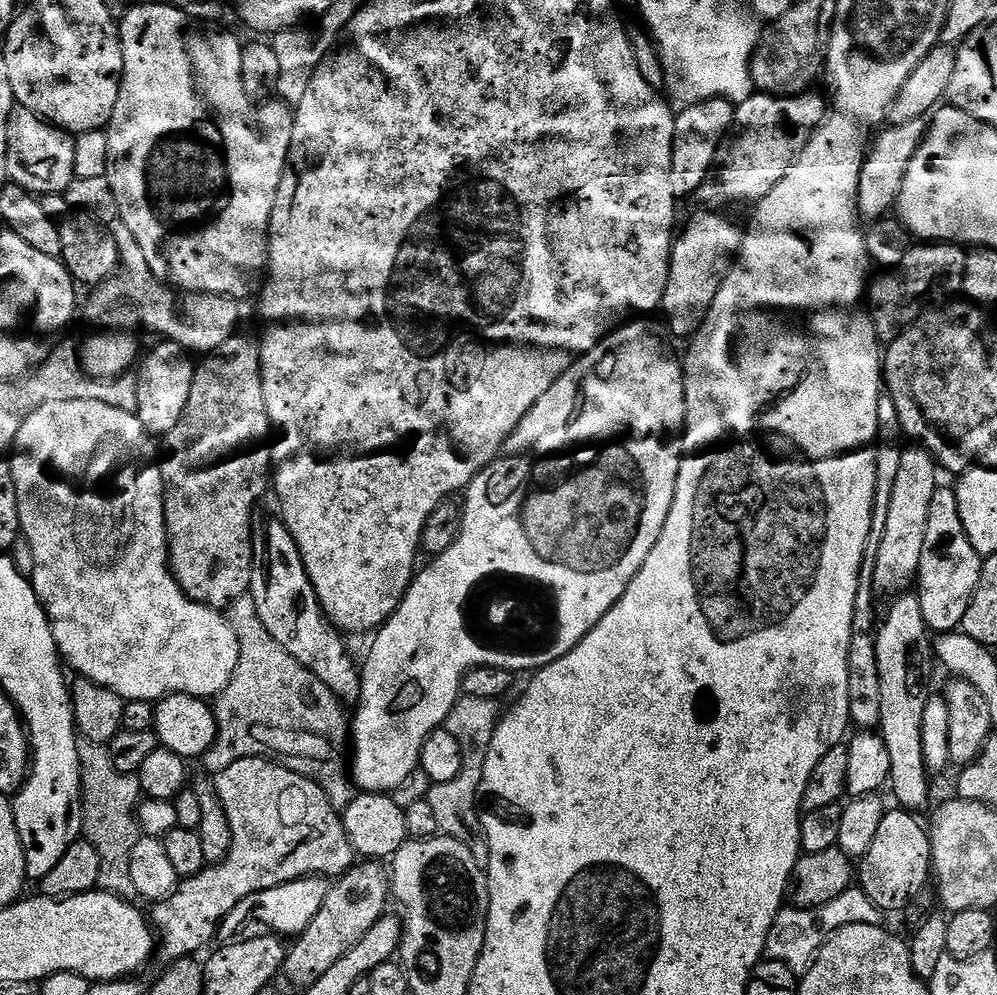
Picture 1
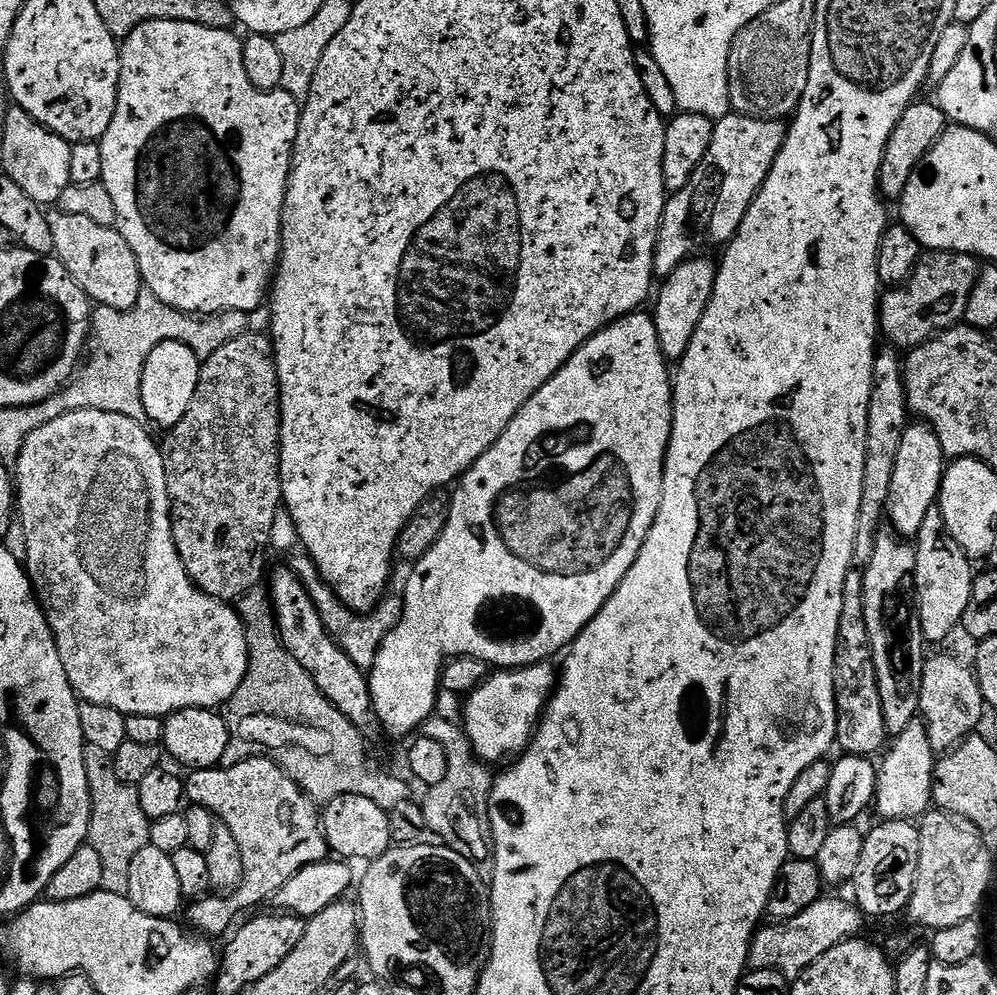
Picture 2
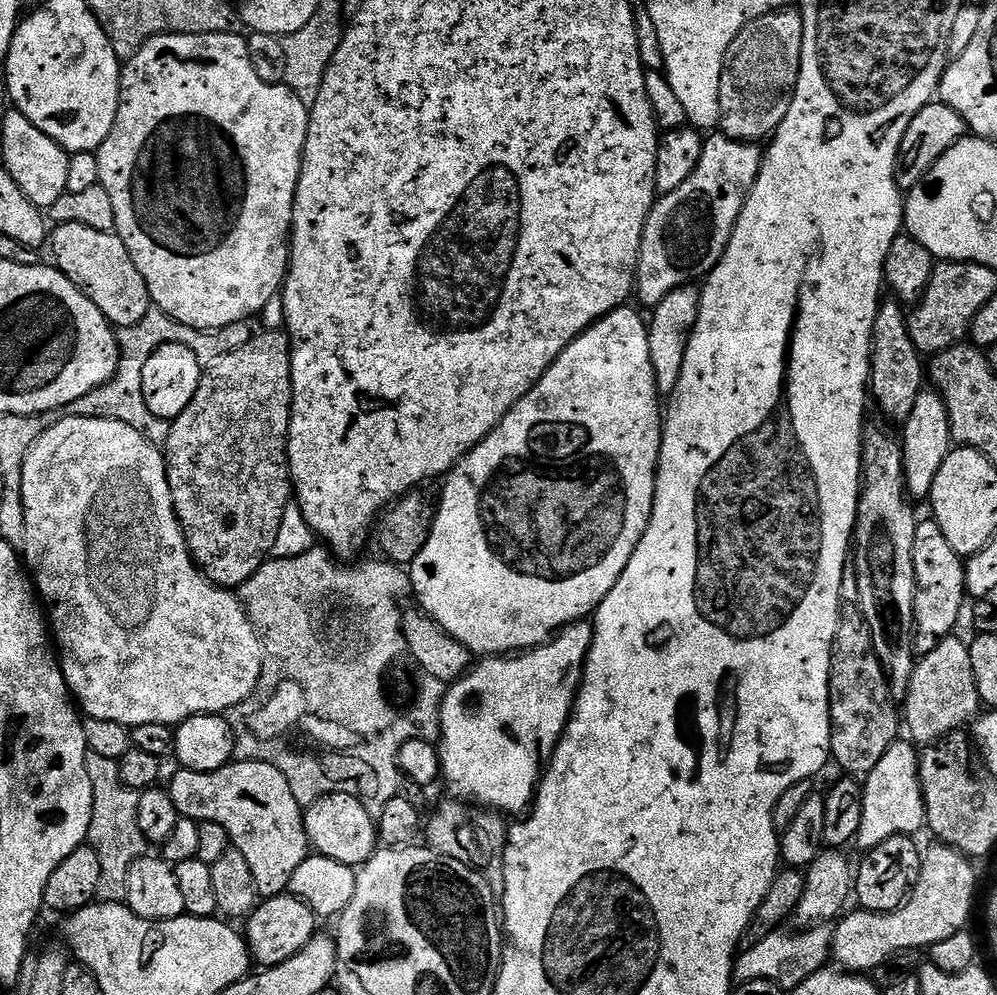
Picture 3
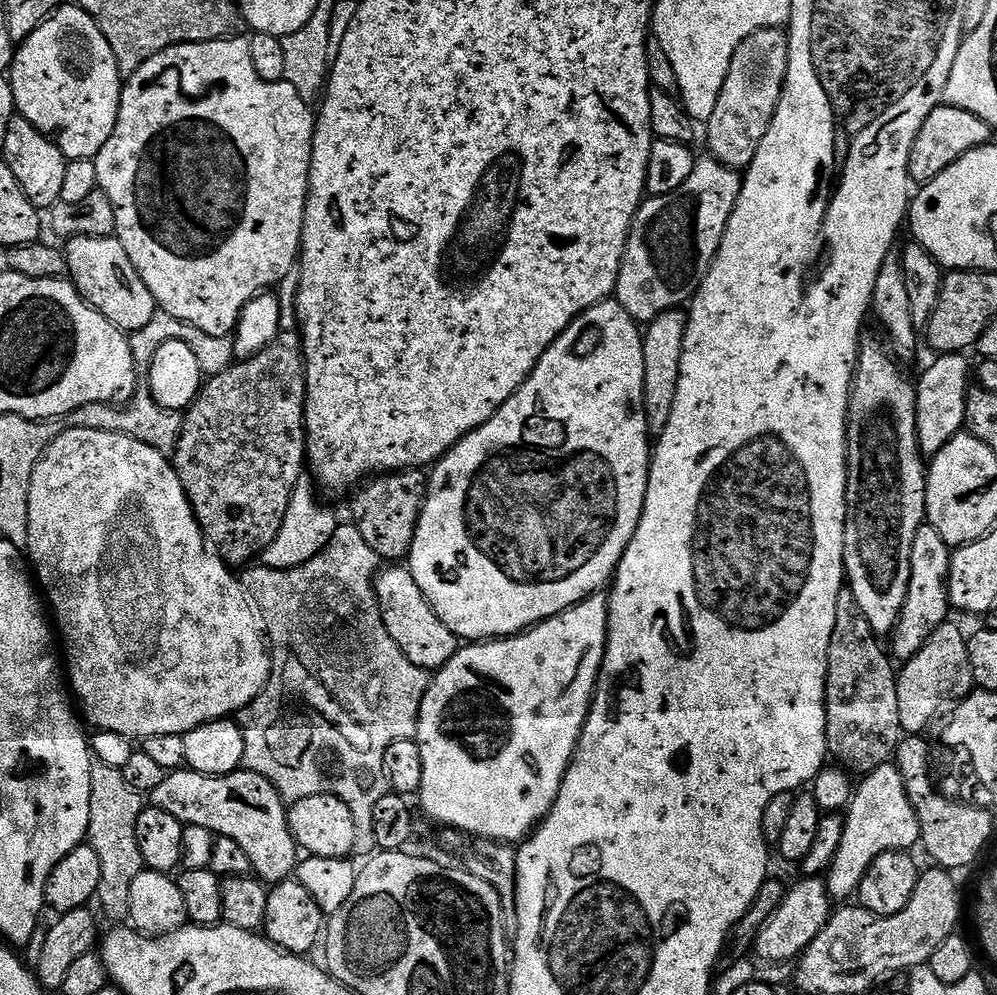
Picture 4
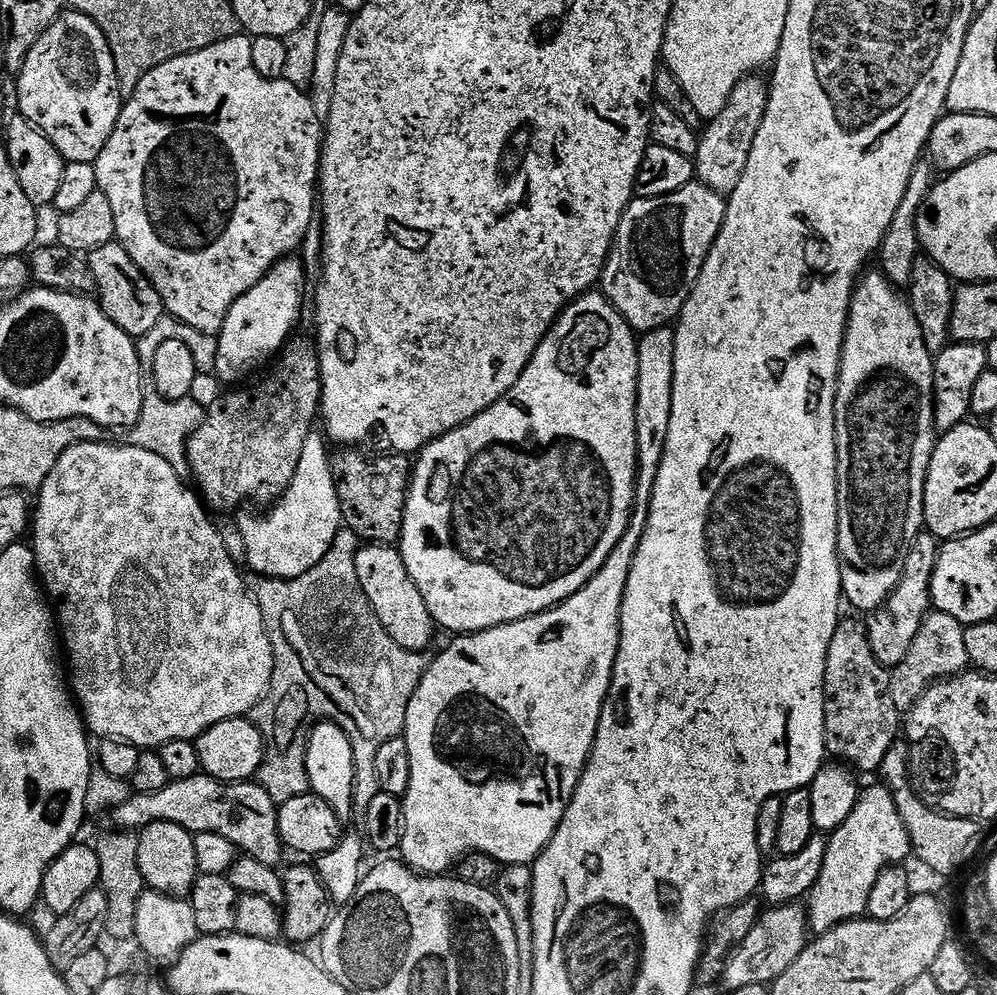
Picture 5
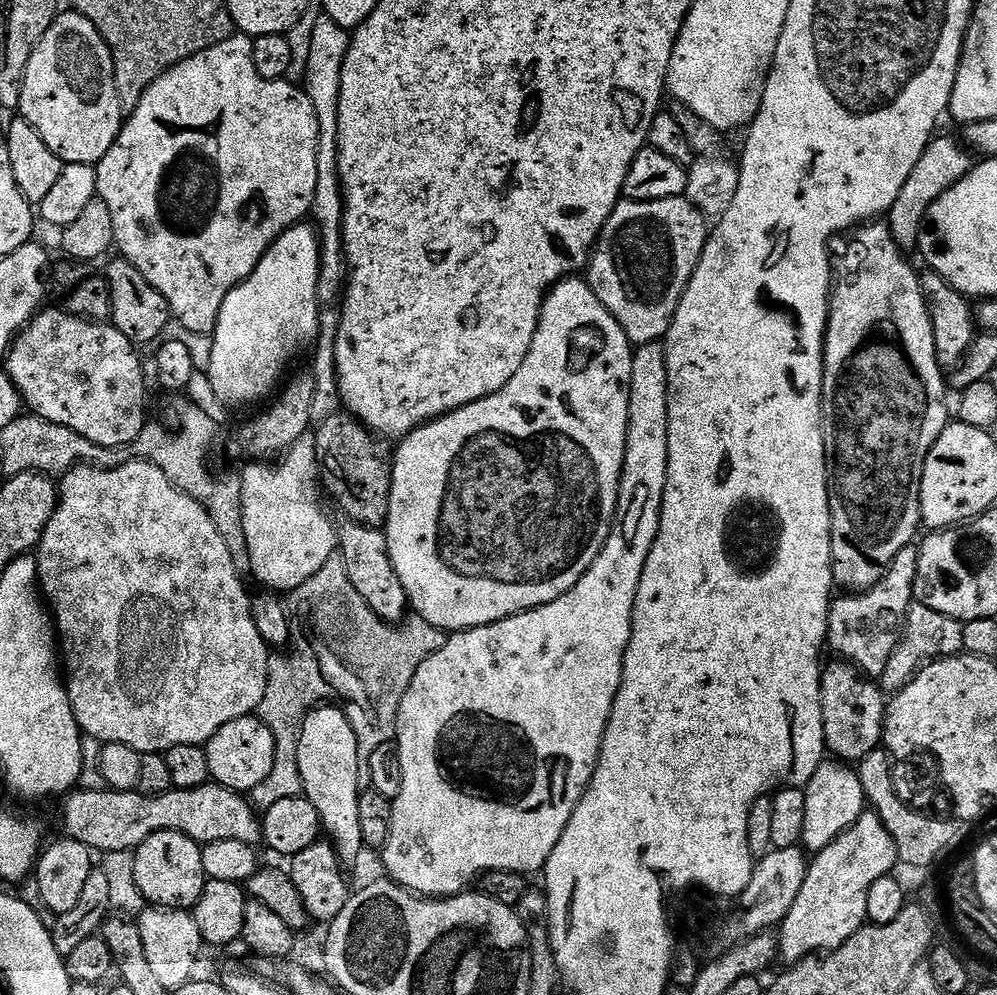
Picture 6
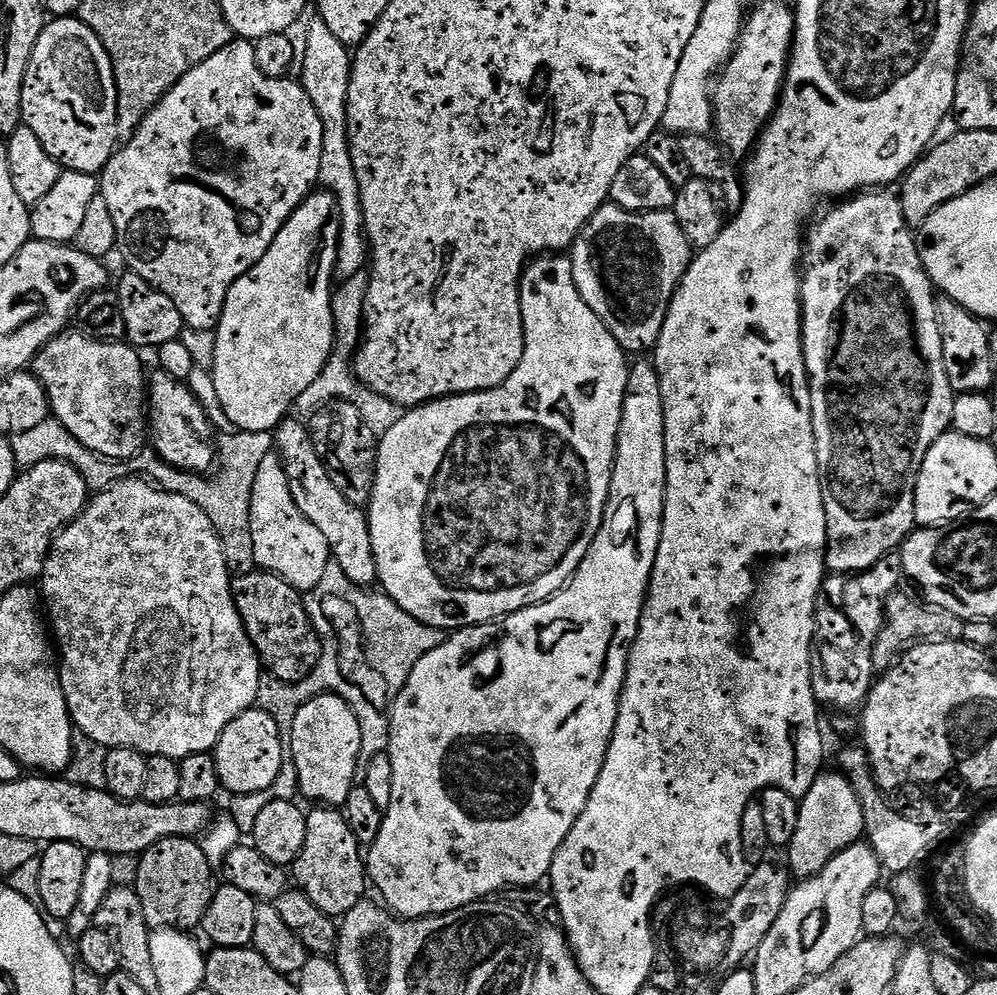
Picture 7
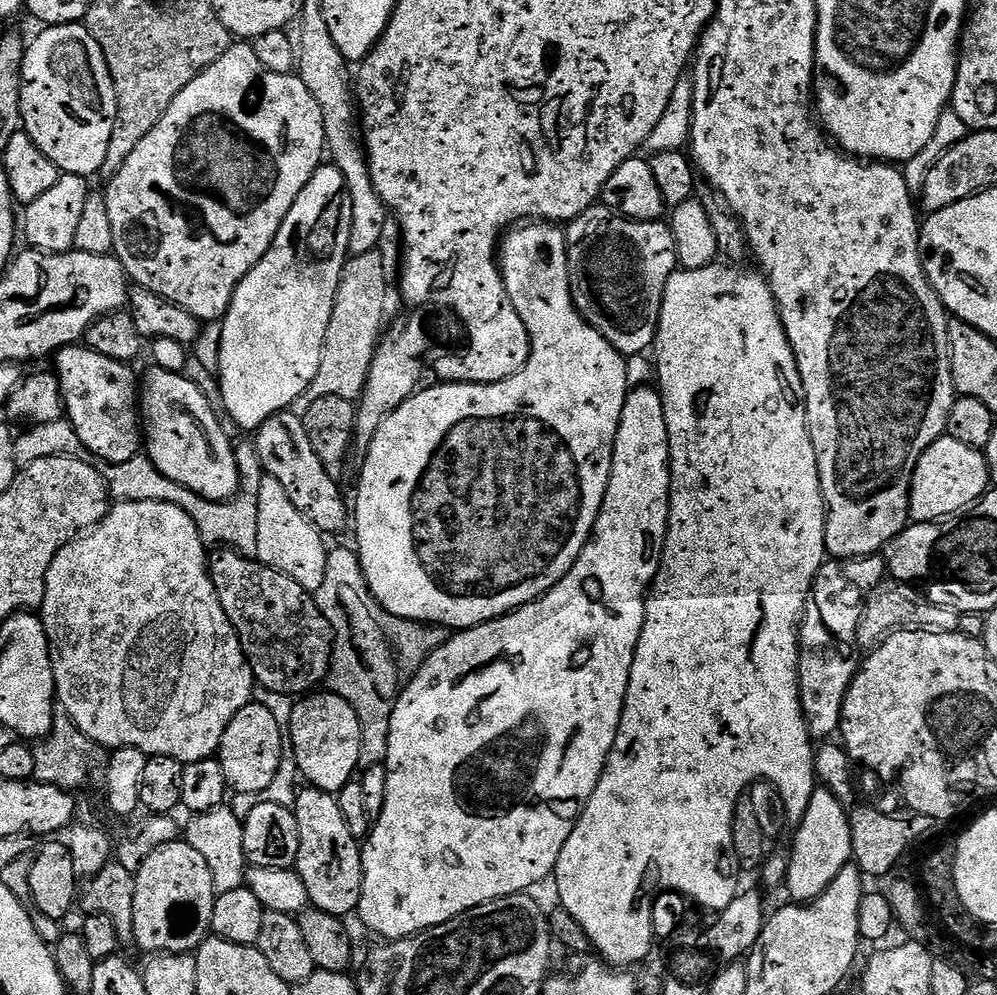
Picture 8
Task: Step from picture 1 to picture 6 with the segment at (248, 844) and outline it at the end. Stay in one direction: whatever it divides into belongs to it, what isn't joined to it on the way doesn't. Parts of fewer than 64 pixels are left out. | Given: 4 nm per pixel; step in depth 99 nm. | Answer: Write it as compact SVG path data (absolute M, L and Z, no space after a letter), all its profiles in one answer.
M215 782L198 786L198 790L173 788L161 796L143 796L138 791L76 790L64 802L67 839L82 842L96 854L132 852L146 842L150 834L158 834L162 830L186 834L201 846L226 838L253 846L262 840L262 820L257 809L241 793L232 792Z

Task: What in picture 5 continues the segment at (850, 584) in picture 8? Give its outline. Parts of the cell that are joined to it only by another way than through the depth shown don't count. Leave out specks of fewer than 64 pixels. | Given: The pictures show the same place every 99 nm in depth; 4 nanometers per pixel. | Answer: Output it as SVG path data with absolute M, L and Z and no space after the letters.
M927 530L919 532L914 538L912 549L908 552L898 586L892 591L887 602L867 617L870 650L874 650L874 658L878 658L878 662L889 670L896 668L898 662L906 658L914 638L918 638L918 630L922 630L922 622L932 608L930 582L934 578L934 566L938 562L940 546L941 541L931 532Z

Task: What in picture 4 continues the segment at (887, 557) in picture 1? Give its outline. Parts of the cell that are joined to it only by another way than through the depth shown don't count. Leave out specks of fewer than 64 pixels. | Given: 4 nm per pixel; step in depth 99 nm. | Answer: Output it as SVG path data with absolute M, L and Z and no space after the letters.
M959 352L937 355L936 361L921 374L920 380L915 381L918 446L921 456L925 458L938 455L942 446L946 446L946 442L950 442L965 431L968 393L970 381L974 376L974 368L971 363L968 365L968 358Z

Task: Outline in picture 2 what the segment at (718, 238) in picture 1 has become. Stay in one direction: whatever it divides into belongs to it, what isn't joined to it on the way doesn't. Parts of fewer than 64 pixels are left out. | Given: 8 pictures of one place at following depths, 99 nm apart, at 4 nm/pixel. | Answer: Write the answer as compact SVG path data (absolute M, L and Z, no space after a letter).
M693 258L678 266L678 270L674 270L663 281L664 289L661 290L660 297L659 292L655 297L657 300L654 319L658 340L662 346L664 359L669 362L679 362L686 354L690 338L694 338L698 322L702 322L702 314L706 314L706 306L712 297L717 265L704 259L708 258Z

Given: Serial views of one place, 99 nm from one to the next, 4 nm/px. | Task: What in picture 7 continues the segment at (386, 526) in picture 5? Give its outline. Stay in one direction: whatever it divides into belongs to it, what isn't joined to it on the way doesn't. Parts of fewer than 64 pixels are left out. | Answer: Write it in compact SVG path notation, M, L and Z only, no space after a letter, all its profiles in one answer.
M343 399L323 405L309 418L306 427L331 482L352 505L365 507L372 499L373 484L376 481L379 437L362 418L354 403Z

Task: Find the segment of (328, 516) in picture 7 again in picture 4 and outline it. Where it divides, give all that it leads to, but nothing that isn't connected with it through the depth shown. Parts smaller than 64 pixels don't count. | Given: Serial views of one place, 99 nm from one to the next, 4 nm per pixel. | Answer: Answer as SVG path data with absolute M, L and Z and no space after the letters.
M381 567L374 583L386 634L398 642L398 650L402 650L402 654L406 654L414 666L424 668L430 674L439 672L446 662L450 662L450 658L454 658L454 654L462 647L462 641L452 633L450 626L446 626L446 622L442 622L442 618L438 618L438 614L434 614L434 606L430 606L426 594L422 594L418 582L414 582L411 567Z

